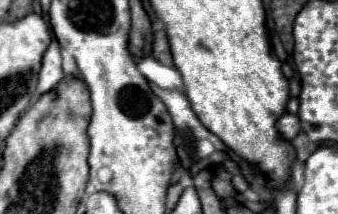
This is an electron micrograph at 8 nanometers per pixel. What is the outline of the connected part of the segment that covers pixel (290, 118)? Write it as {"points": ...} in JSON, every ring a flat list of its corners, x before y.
{"points":[[282,114,278,120,276,120,276,130,278,130,278,136,282,140,294,140,294,136,300,132,300,124,298,124,298,118,294,114]]}

